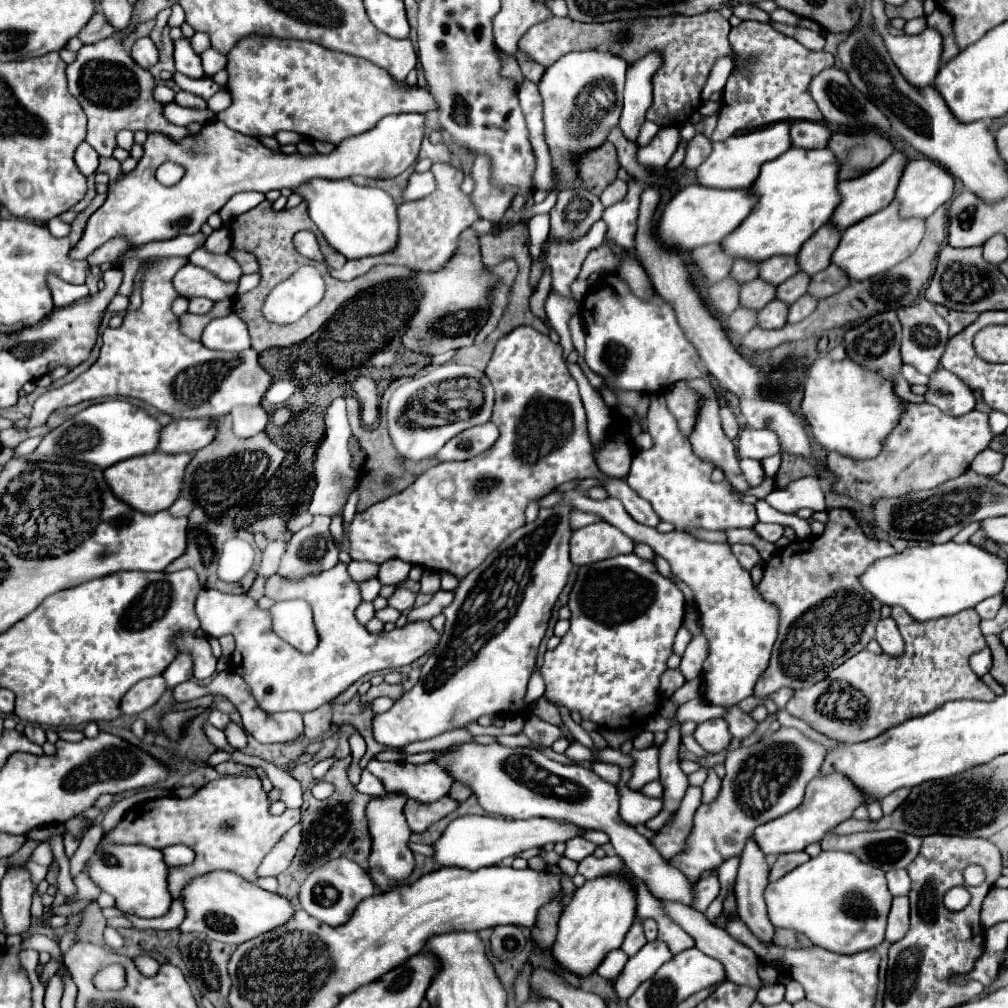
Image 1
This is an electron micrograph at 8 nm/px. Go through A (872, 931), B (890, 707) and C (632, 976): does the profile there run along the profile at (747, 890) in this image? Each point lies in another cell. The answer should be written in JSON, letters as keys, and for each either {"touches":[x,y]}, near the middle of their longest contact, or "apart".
{"A":{"touches":[765,906]},"B":"apart","C":"apart"}

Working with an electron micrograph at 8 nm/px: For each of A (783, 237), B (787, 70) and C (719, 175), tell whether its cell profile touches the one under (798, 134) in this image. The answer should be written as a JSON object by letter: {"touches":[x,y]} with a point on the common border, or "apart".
{"A":{"touches":[808,149]},"B":{"touches":[808,120]},"C":{"touches":[789,135]}}

